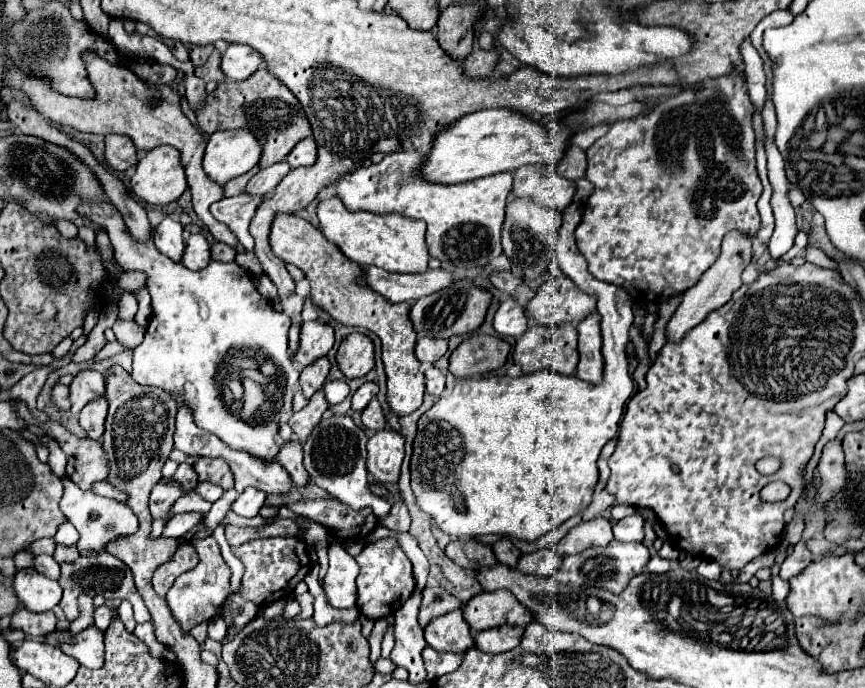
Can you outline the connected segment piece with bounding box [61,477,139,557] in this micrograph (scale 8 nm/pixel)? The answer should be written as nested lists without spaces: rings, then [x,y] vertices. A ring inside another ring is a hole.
[[[63,477],[63,485],[65,485],[65,495],[61,499],[61,511],[65,513],[65,517],[69,519],[69,523],[75,525],[75,529],[79,531],[81,539],[77,543],[79,555],[99,555],[105,551],[105,545],[111,539],[117,537],[127,537],[133,535],[139,529],[139,519],[137,515],[131,511],[129,505],[119,503],[115,499],[107,499],[101,495],[95,495],[91,491],[81,491],[71,479]]]

